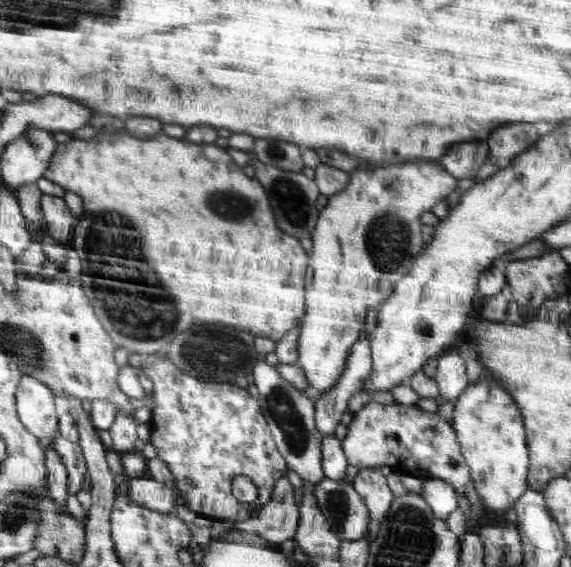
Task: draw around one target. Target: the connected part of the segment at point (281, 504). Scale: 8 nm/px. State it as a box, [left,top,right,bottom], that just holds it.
[232,476,300,544]

